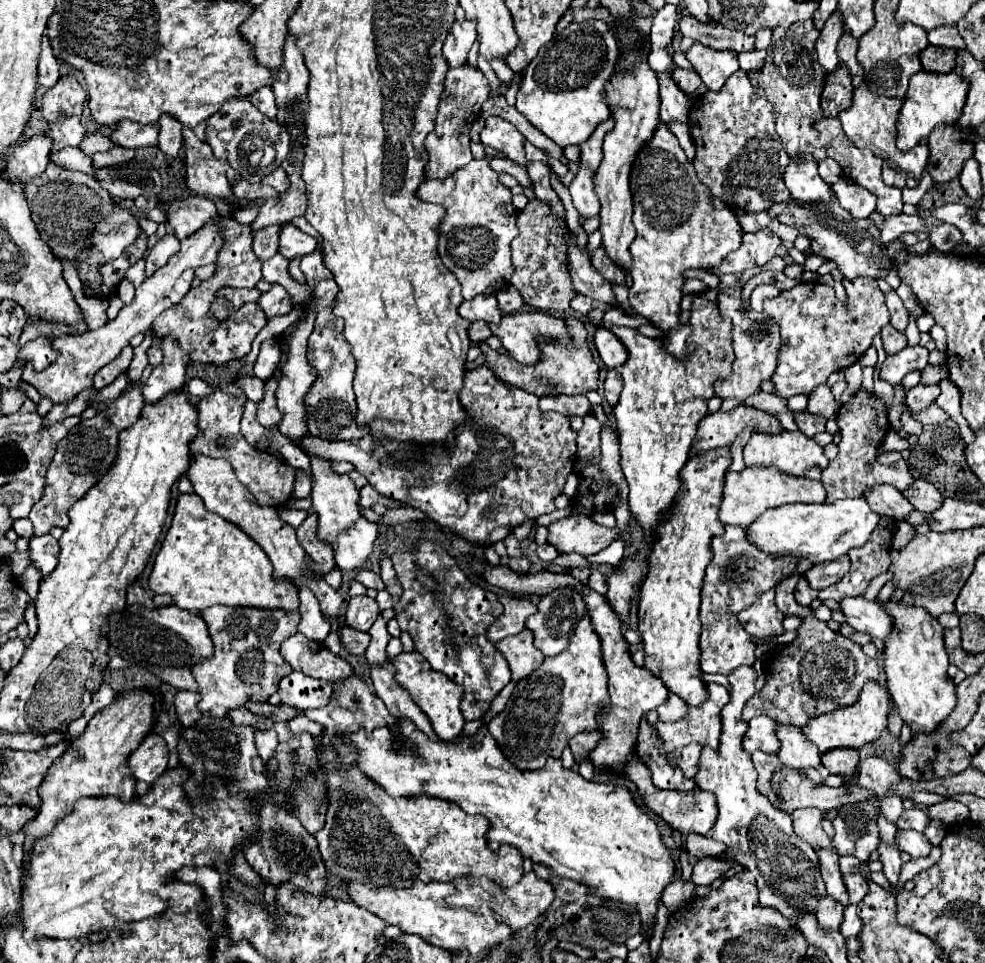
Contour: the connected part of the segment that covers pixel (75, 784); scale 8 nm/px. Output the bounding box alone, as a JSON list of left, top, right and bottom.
[22,691,154,867]

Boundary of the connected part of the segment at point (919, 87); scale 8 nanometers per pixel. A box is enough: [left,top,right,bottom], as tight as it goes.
[898,71,968,149]

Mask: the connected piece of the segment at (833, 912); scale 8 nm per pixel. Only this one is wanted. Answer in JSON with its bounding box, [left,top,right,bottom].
[816,895,844,931]

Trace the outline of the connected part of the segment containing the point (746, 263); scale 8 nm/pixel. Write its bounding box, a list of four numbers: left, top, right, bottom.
[714,227,782,275]

